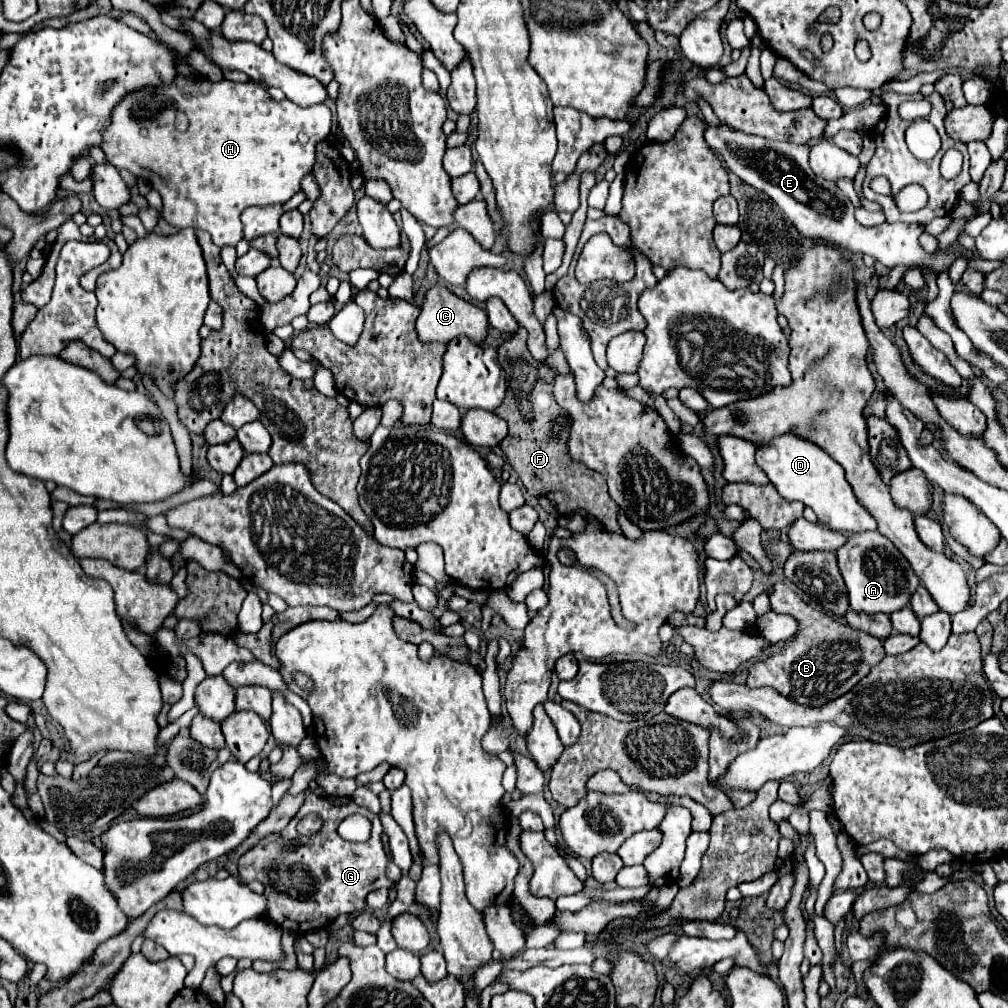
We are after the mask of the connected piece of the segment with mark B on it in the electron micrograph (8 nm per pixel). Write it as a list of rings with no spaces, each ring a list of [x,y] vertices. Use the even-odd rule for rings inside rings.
[[[775,583],[769,599],[773,611],[789,613],[799,621],[799,633],[781,651],[775,651],[773,655],[749,665],[749,687],[769,685],[805,707],[821,707],[847,693],[871,671],[871,667],[875,667],[885,657],[885,649],[879,639],[863,631],[855,631],[835,617],[815,611],[787,585]]]

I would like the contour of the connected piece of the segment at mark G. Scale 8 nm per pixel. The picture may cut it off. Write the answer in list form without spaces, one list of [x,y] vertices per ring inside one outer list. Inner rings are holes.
[[[309,793],[299,813],[281,833],[263,837],[255,847],[241,855],[237,863],[239,877],[243,883],[257,879],[265,885],[269,915],[281,929],[301,931],[301,925],[307,925],[307,931],[321,929],[331,925],[333,919],[343,913],[363,911],[367,893],[377,887],[377,879],[385,877],[387,855],[381,847],[381,831],[383,827],[379,817],[369,809],[359,807],[353,799],[337,807],[329,799]],[[309,813],[319,815],[323,819],[323,827],[311,837],[303,837],[295,827]],[[353,813],[363,813],[373,823],[371,837],[365,843],[351,843],[337,835],[337,825],[343,817]]]

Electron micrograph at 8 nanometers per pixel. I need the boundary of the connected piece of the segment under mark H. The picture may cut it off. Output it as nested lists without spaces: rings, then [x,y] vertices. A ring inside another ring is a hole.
[[[177,75],[177,79],[173,81],[173,85],[169,87],[157,87],[157,89],[143,89],[143,91],[137,91],[129,97],[125,97],[113,111],[111,115],[111,125],[107,127],[105,131],[105,141],[101,145],[101,149],[105,151],[107,155],[107,161],[117,167],[117,169],[127,169],[131,171],[133,175],[139,175],[139,177],[145,177],[153,183],[153,187],[161,193],[163,197],[163,217],[167,223],[171,223],[173,227],[179,227],[179,229],[185,229],[185,227],[191,227],[191,229],[203,229],[203,231],[209,231],[211,237],[213,237],[213,243],[217,243],[219,247],[225,247],[225,245],[237,245],[237,241],[243,239],[243,227],[241,227],[241,211],[249,205],[271,205],[271,203],[285,203],[289,201],[297,191],[301,191],[301,179],[311,173],[313,169],[313,163],[315,163],[315,147],[317,143],[325,141],[327,135],[331,131],[331,111],[321,103],[321,105],[313,105],[313,107],[297,107],[293,101],[289,99],[283,99],[283,101],[275,101],[269,91],[253,81],[249,83],[235,83],[235,81],[219,81],[219,83],[211,83],[209,79],[201,81],[201,79],[185,79],[183,75]],[[177,111],[183,111],[187,113],[187,121],[189,121],[189,127],[187,131],[177,131],[175,127],[175,115]]]

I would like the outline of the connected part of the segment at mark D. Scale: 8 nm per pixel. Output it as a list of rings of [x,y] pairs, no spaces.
[[[783,433],[773,437],[769,443],[759,445],[755,451],[755,461],[775,485],[777,493],[781,493],[787,501],[801,501],[811,507],[819,521],[829,529],[843,533],[877,529],[875,519],[857,503],[851,485],[845,481],[843,469],[815,443],[809,443],[795,433]]]

